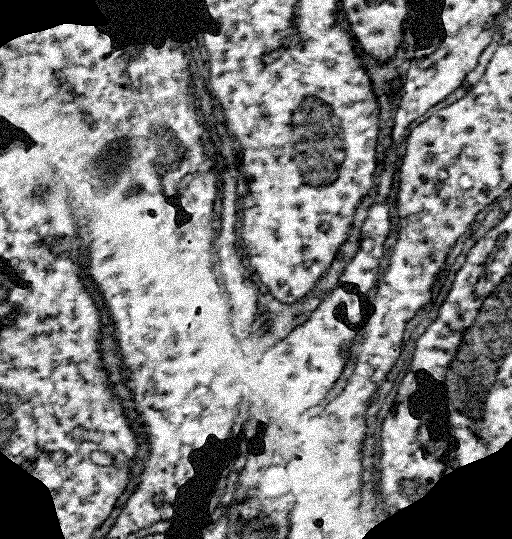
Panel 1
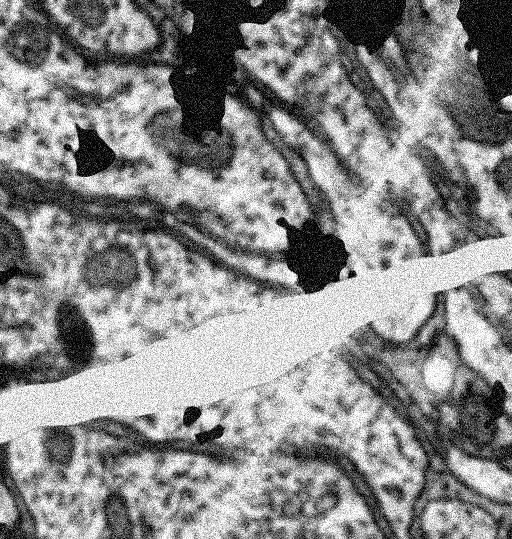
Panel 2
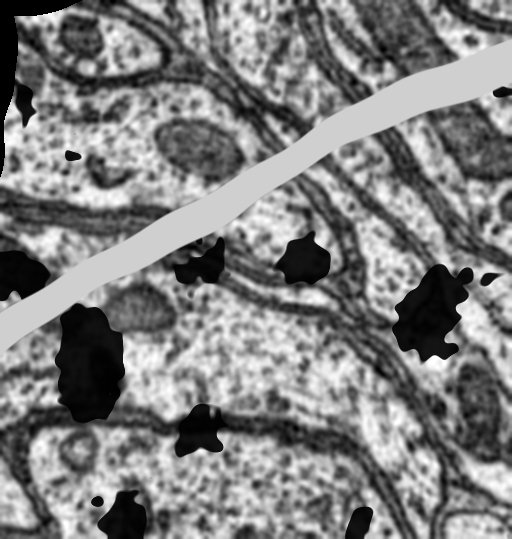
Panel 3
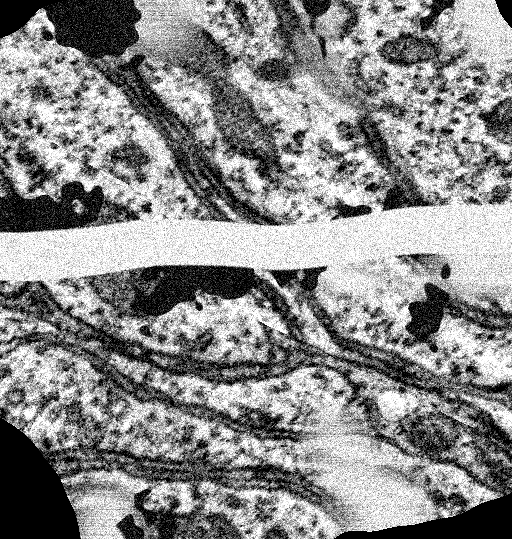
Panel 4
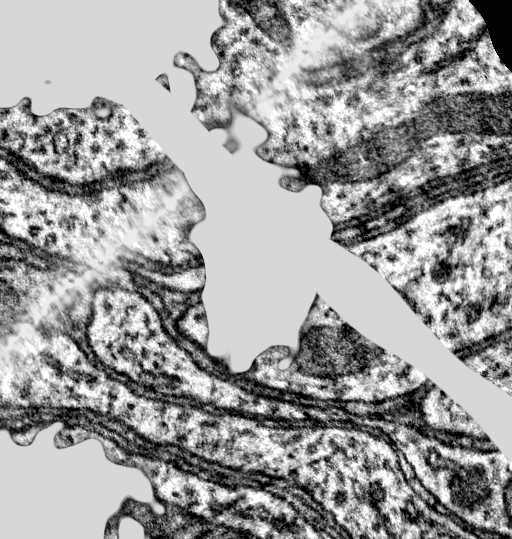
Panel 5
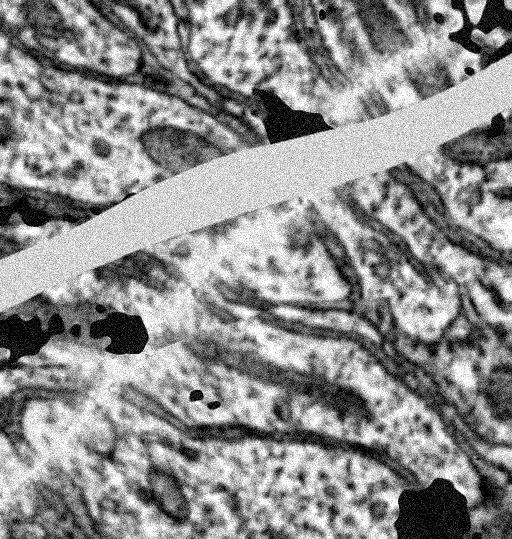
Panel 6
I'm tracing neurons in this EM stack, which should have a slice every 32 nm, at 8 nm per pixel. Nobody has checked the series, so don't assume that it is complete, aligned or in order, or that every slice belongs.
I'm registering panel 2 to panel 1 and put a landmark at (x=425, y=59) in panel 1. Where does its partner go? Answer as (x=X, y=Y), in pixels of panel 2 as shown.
(x=173, y=3)

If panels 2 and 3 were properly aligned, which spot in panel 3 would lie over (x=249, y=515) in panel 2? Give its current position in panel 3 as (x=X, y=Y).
(x=274, y=518)

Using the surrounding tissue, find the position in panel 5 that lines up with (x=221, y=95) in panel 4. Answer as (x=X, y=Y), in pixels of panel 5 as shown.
(x=413, y=138)

